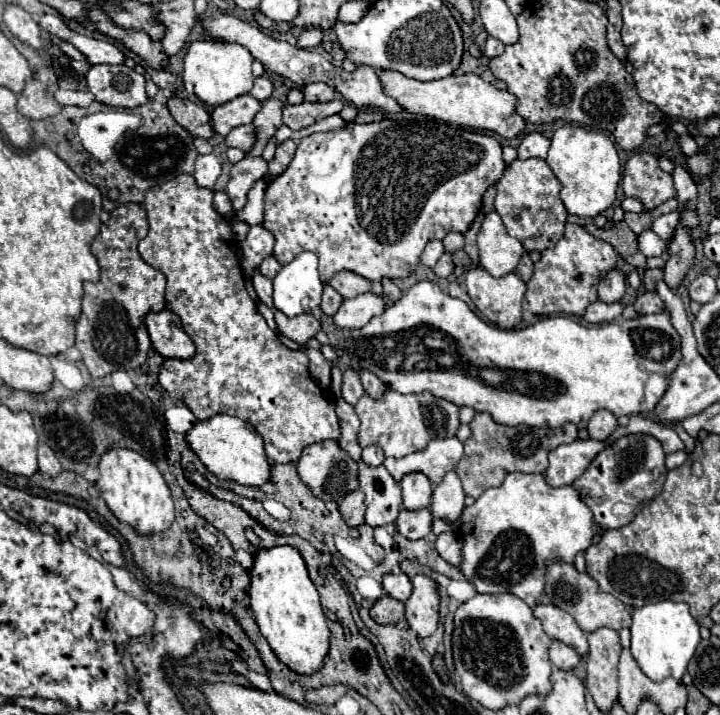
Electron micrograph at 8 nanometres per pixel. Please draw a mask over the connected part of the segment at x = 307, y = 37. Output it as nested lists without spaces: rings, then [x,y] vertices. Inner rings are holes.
[[[319,27],[305,29],[305,31],[299,35],[299,39],[297,39],[297,45],[299,45],[299,47],[303,47],[303,49],[315,47],[315,45],[319,45],[319,43],[321,43],[323,35],[325,35],[325,31],[323,31],[323,29],[319,29]]]

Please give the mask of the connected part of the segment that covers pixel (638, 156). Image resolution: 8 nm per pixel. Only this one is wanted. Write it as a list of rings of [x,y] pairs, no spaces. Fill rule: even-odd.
[[[635,153],[629,157],[623,171],[623,193],[625,197],[635,197],[645,209],[655,209],[675,193],[671,173],[661,171],[659,155]]]

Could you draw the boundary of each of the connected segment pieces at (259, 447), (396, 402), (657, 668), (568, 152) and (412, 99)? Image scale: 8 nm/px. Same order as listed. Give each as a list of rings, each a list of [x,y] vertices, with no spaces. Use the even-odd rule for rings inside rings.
[[[219,413],[209,419],[195,421],[193,427],[185,433],[185,441],[215,477],[251,487],[261,487],[263,483],[267,483],[269,463],[265,457],[263,439],[245,421],[239,421],[237,417],[227,413]]]
[[[385,389],[381,399],[373,399],[371,395],[361,395],[355,413],[361,421],[359,427],[359,445],[377,445],[383,449],[385,457],[405,457],[415,453],[427,445],[431,439],[455,437],[459,429],[459,407],[451,401],[435,397],[431,393],[397,393],[393,389]]]
[[[657,601],[647,603],[633,611],[631,625],[631,653],[641,667],[641,671],[651,681],[663,681],[665,677],[681,679],[687,671],[687,665],[699,645],[699,625],[689,613],[687,603],[675,601]]]
[[[563,125],[555,131],[545,161],[563,185],[561,201],[567,213],[577,217],[597,217],[613,205],[621,179],[621,163],[617,149],[607,135],[599,131],[587,131],[579,125]]]
[[[379,71],[379,77],[383,77],[387,93],[391,93],[391,97],[395,97],[395,101],[399,101],[399,105],[403,105],[409,113],[419,113],[477,131],[493,131],[503,139],[513,139],[525,129],[525,119],[515,111],[517,97],[509,91],[497,89],[493,83],[487,83],[477,75],[449,75],[427,83],[409,79],[397,71]]]

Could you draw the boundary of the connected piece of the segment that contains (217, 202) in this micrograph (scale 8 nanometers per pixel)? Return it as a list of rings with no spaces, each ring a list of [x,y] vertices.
[[[215,191],[213,207],[215,207],[215,211],[221,213],[223,217],[231,217],[231,215],[233,215],[233,207],[231,207],[231,201],[229,201],[229,197],[227,197],[225,191]]]

